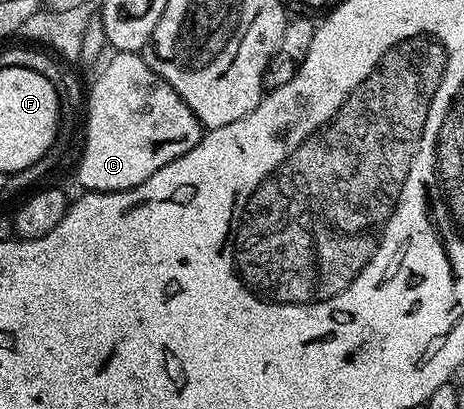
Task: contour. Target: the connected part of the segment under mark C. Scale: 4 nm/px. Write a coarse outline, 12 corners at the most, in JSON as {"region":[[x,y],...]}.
{"region":[[139,52],[88,87],[78,183],[126,191],[203,125]]}

